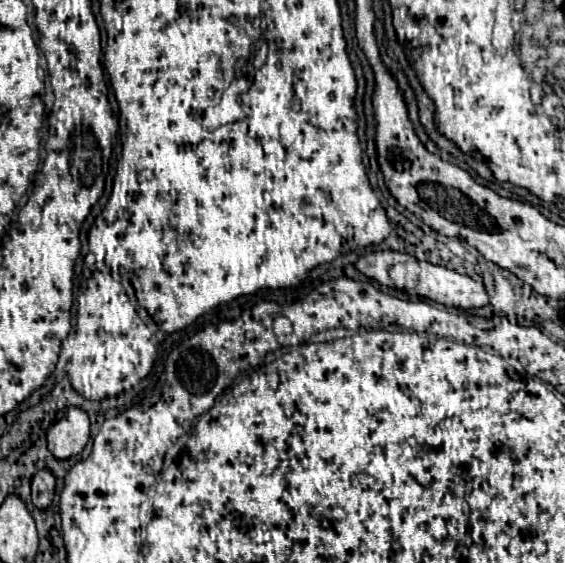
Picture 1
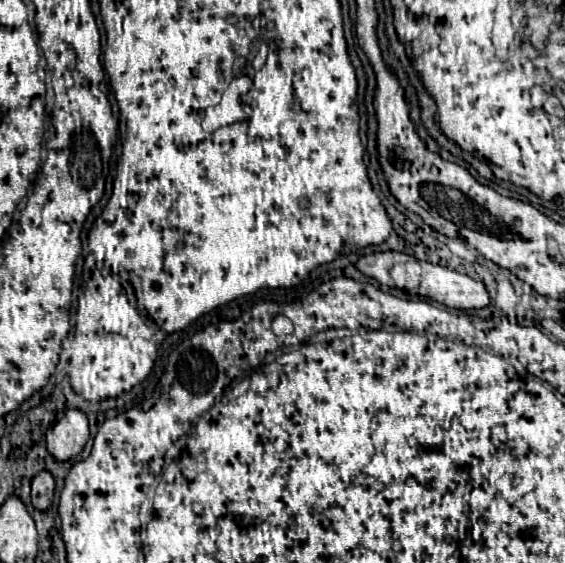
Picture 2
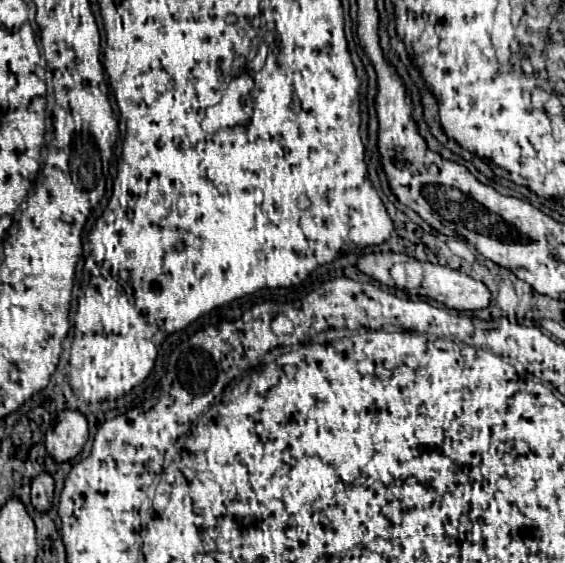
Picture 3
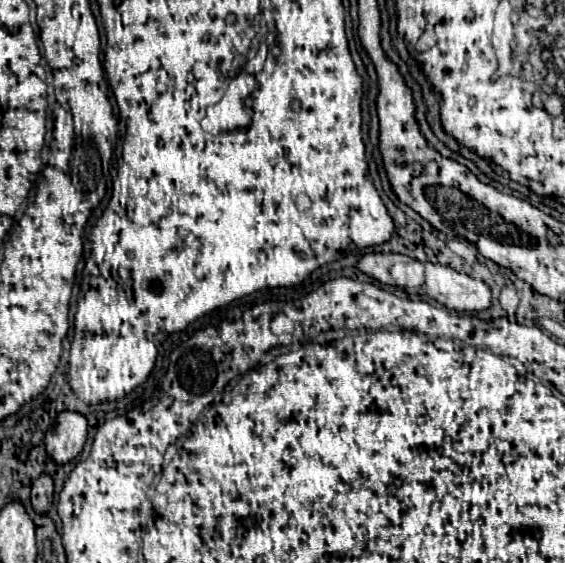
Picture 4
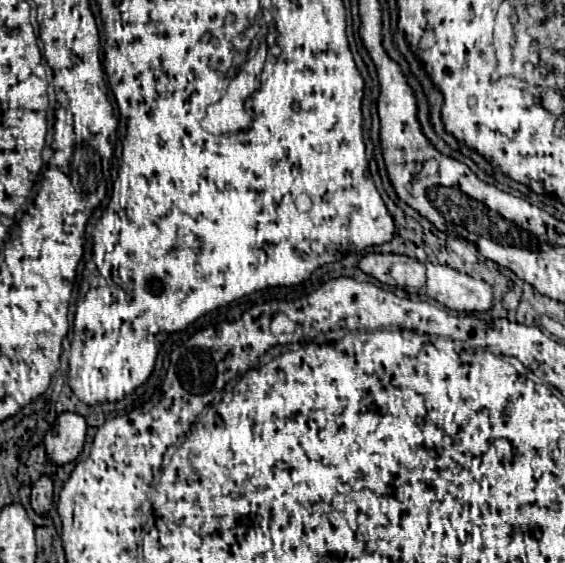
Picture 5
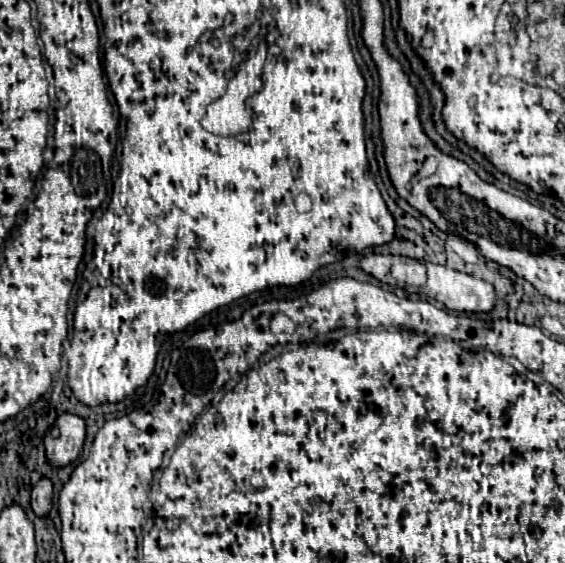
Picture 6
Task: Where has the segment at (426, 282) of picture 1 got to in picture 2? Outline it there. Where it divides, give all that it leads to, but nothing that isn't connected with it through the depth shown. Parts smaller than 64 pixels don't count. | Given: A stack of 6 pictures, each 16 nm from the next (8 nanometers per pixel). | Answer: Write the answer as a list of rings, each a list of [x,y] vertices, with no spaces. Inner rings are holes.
[[[422,262],[422,278],[416,294],[460,310],[484,308],[490,304],[490,296],[482,282],[430,262]]]

